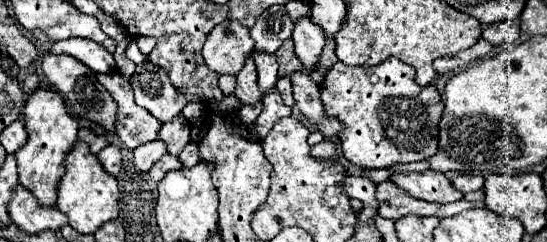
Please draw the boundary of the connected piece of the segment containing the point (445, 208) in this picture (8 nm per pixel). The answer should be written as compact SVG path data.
M391 181L379 183L377 191L375 191L377 203L379 203L379 215L391 221L397 221L405 215L417 215L417 217L453 217L459 215L465 209L473 209L473 207L483 207L483 201L477 203L469 203L465 199L457 201L457 203L427 203L421 199L413 199L407 197L401 189L397 189Z

